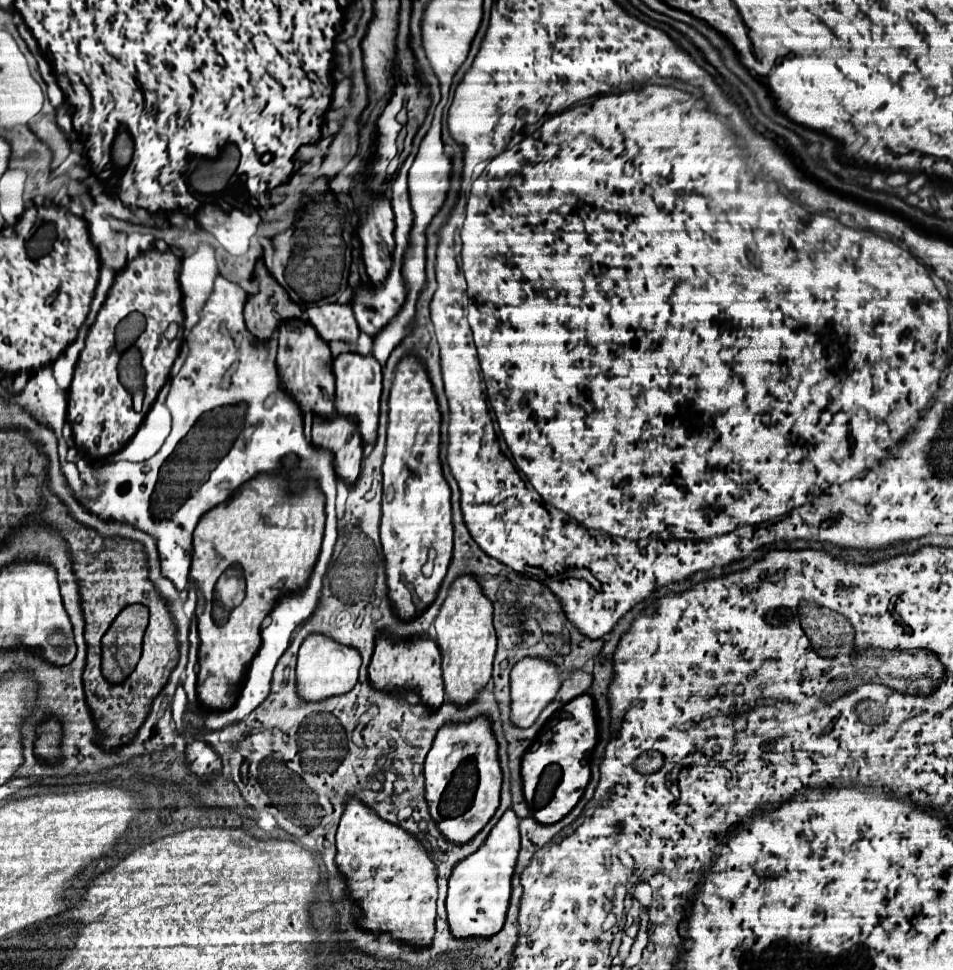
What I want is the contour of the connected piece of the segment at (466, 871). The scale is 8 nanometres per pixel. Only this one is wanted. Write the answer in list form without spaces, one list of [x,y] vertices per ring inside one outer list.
[[[507,809],[487,835],[485,843],[459,861],[449,877],[447,921],[455,937],[491,937],[503,923],[511,899],[511,877],[519,857],[519,817]]]

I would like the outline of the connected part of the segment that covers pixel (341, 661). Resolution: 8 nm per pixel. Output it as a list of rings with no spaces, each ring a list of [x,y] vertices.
[[[311,633],[301,649],[297,659],[297,689],[303,699],[327,699],[331,695],[341,695],[343,691],[351,691],[357,683],[361,667],[361,653],[355,647],[341,645],[329,635]]]

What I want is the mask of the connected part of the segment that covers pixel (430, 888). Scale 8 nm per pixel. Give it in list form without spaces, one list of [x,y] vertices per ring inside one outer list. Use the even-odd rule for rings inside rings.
[[[351,795],[345,803],[345,811],[337,829],[337,859],[339,871],[347,877],[349,891],[353,899],[363,909],[361,927],[371,931],[391,931],[395,939],[413,945],[431,945],[435,933],[435,903],[437,903],[437,867],[427,851],[427,847],[413,837],[409,831],[397,823],[389,823],[377,815],[377,811],[365,805],[361,799]],[[357,859],[359,867],[353,869],[351,863]]]

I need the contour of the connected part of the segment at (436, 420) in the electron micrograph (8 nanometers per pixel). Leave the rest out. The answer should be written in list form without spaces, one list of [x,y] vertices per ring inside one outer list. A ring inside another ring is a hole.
[[[405,355],[393,377],[391,395],[389,395],[389,423],[387,423],[387,449],[383,463],[383,517],[381,517],[381,545],[385,555],[387,569],[387,587],[389,599],[399,617],[411,619],[429,607],[435,599],[435,593],[447,573],[451,551],[453,551],[453,523],[451,523],[451,489],[443,477],[441,459],[439,459],[439,441],[441,441],[441,411],[437,397],[433,393],[431,379],[425,365],[415,355]],[[429,551],[435,551],[435,569],[431,577],[421,573],[421,567],[429,559]]]

